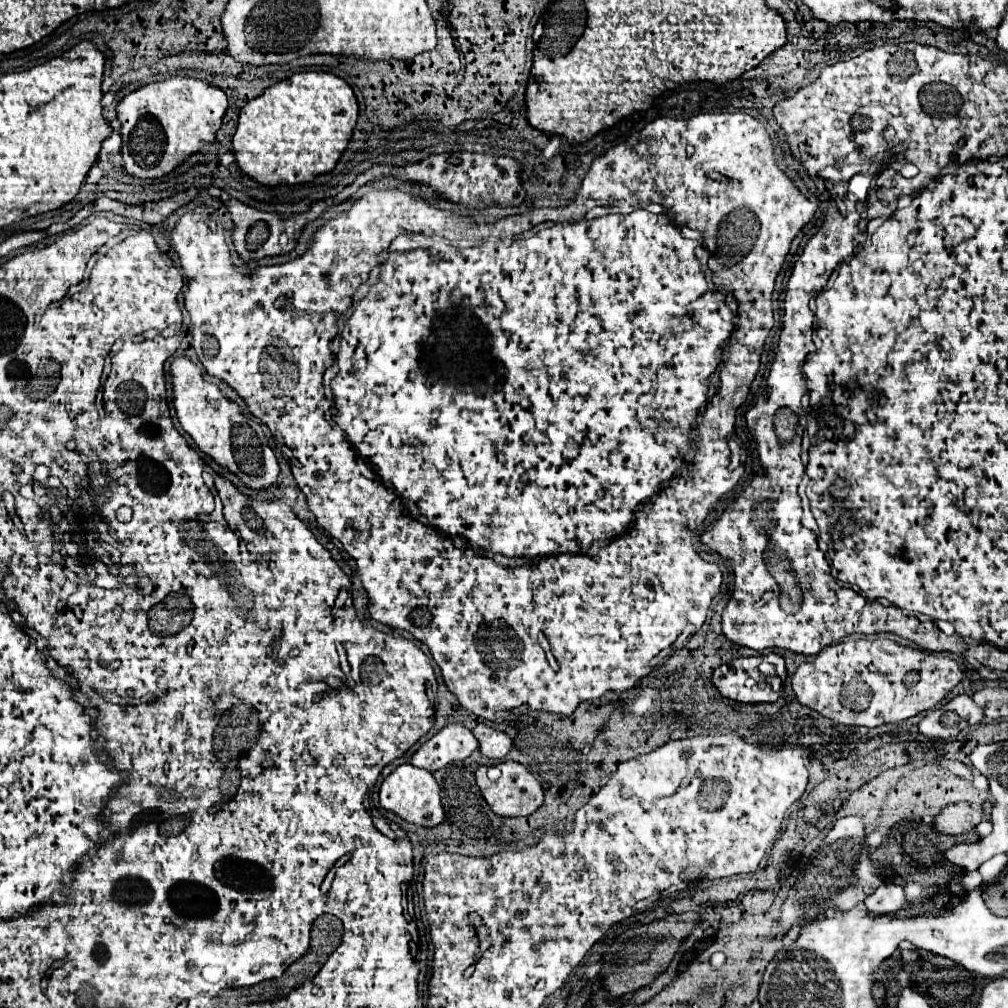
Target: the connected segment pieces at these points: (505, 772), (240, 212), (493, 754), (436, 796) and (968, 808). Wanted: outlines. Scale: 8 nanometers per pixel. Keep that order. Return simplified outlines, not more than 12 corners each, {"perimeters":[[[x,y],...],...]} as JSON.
{"perimeters":[[[504,761],[502,775],[476,783],[502,817],[528,817],[542,805],[542,785],[524,765]],[[230,201],[232,243],[244,263],[288,255],[328,201],[280,219]],[[484,723],[472,733],[480,753],[488,759],[504,759],[512,739]],[[396,767],[380,787],[380,805],[408,823],[444,821],[430,771]],[[970,803],[940,809],[934,829],[960,835],[982,821],[982,811]]]}

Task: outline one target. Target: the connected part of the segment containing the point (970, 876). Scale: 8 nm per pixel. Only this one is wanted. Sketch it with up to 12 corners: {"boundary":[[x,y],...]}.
{"boundary":[[978,871],[964,873],[962,883],[966,893],[982,885]]}

